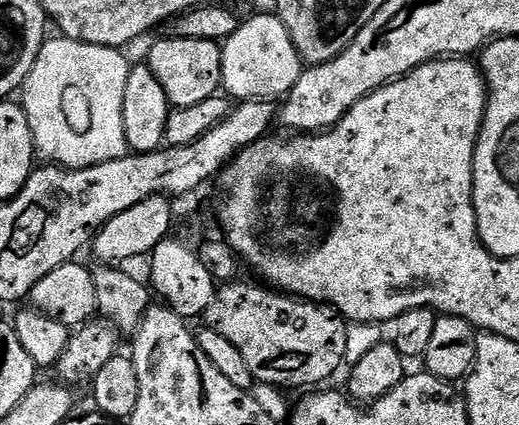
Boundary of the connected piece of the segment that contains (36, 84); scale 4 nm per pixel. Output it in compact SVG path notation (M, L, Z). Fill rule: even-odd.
M61 36L47 37L36 64L20 87L20 105L32 128L34 149L47 163L83 170L125 158L124 84L131 63L121 49L84 44Z

